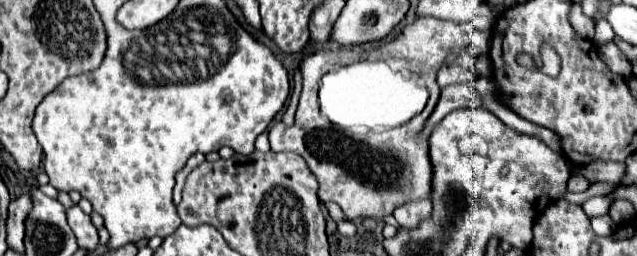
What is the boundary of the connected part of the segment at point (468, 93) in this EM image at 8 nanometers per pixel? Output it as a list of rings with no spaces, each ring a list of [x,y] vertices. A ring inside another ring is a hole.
[[[461,83],[461,85],[447,85],[441,89],[441,97],[439,97],[439,103],[435,107],[435,111],[431,113],[431,117],[427,119],[427,125],[421,133],[421,137],[429,137],[431,131],[435,129],[435,125],[453,109],[459,109],[459,107],[481,107],[485,109],[483,105],[483,99],[481,95],[475,91],[473,83]]]

